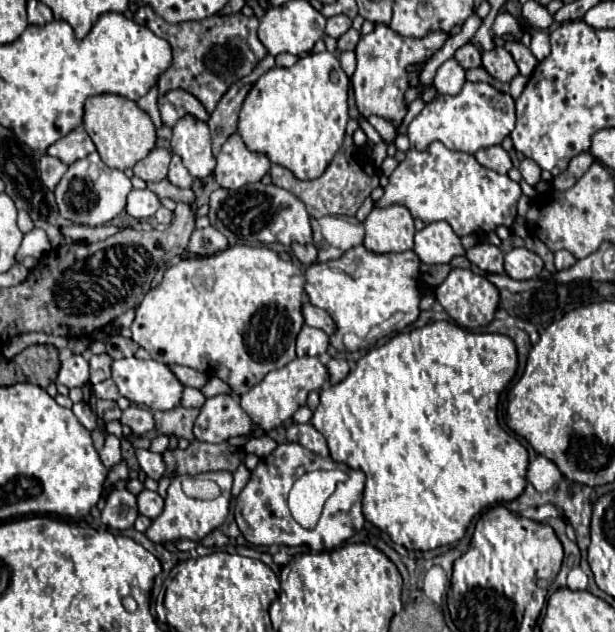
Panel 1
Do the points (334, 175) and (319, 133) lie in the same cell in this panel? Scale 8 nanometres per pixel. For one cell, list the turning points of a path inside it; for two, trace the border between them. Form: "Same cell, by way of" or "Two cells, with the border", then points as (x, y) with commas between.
Two cells, with the border (273, 164), (286, 167), (298, 179), (317, 179), (324, 173), (334, 155), (340, 150), (346, 135)

